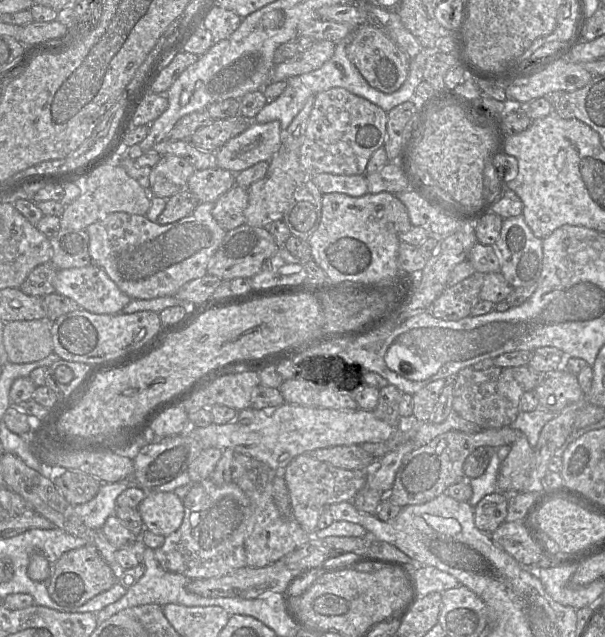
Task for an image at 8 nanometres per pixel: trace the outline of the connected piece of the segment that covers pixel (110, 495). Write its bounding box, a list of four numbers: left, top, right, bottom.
[74,479,131,529]

